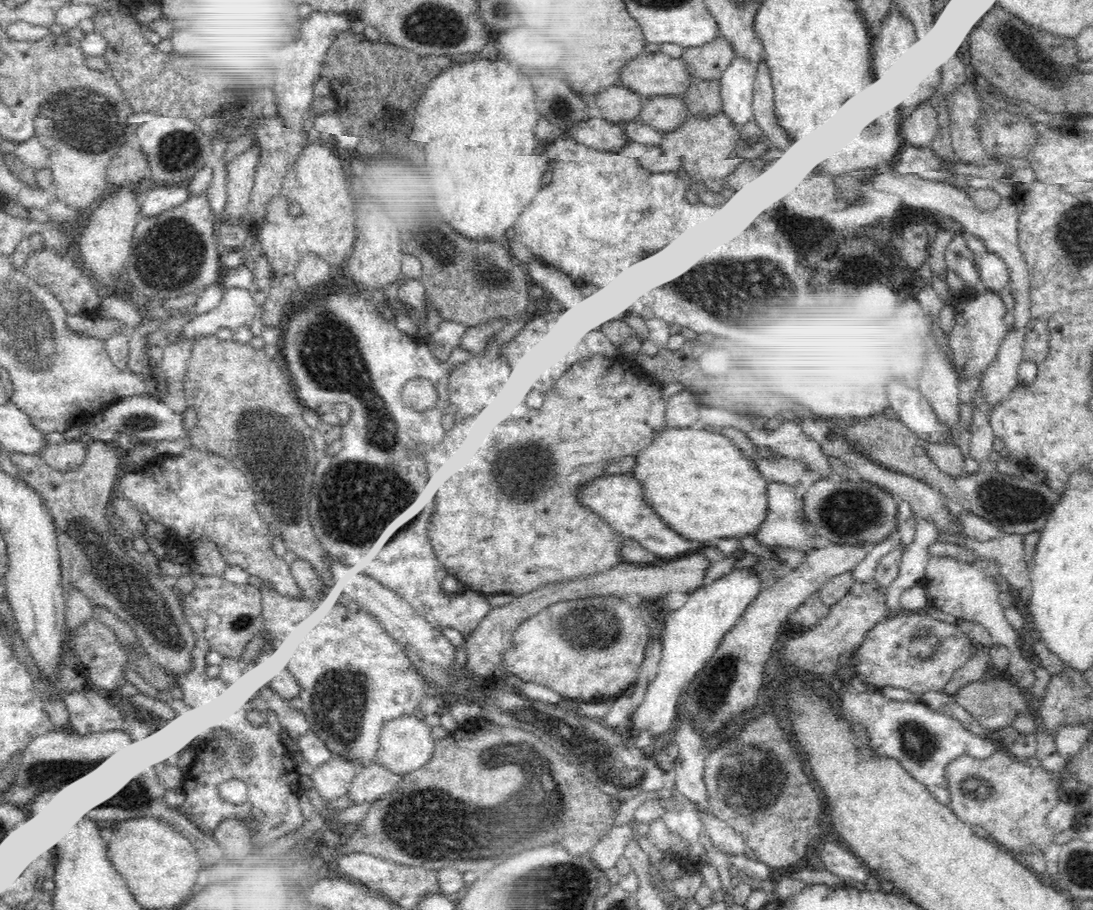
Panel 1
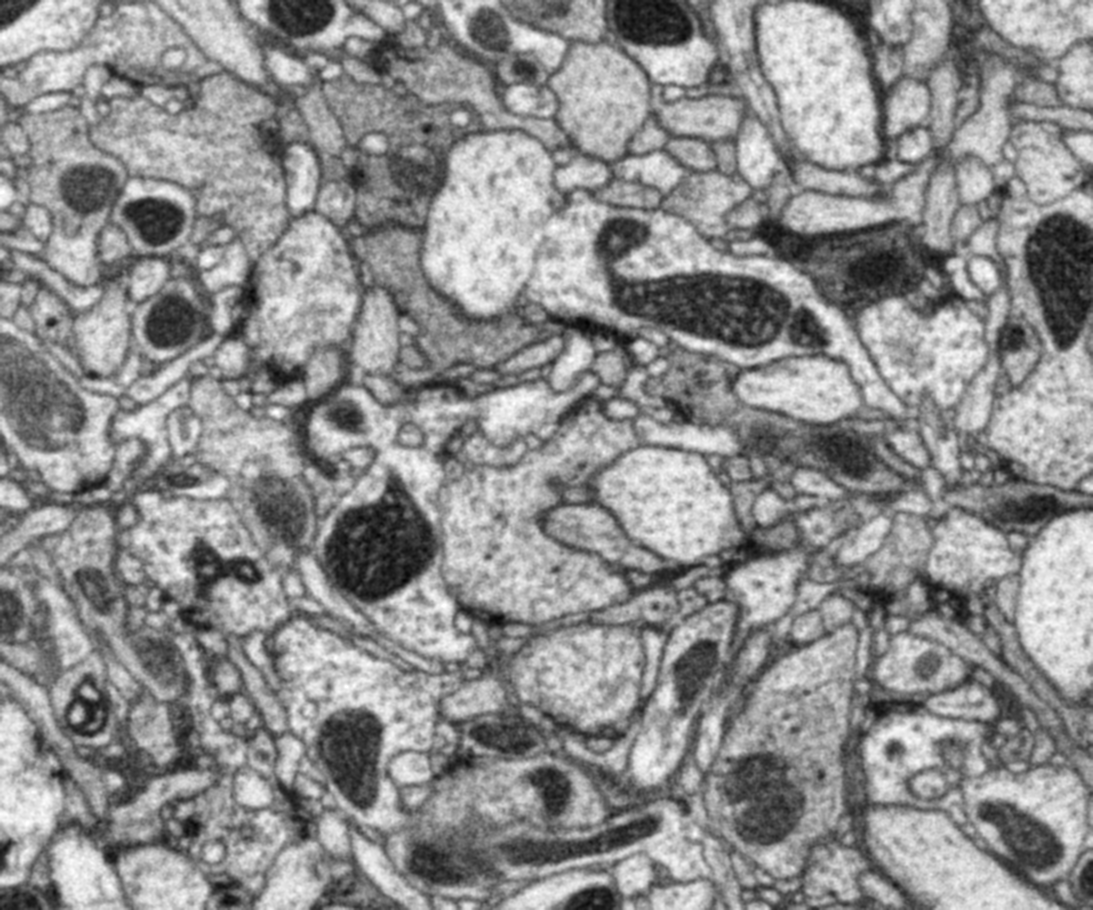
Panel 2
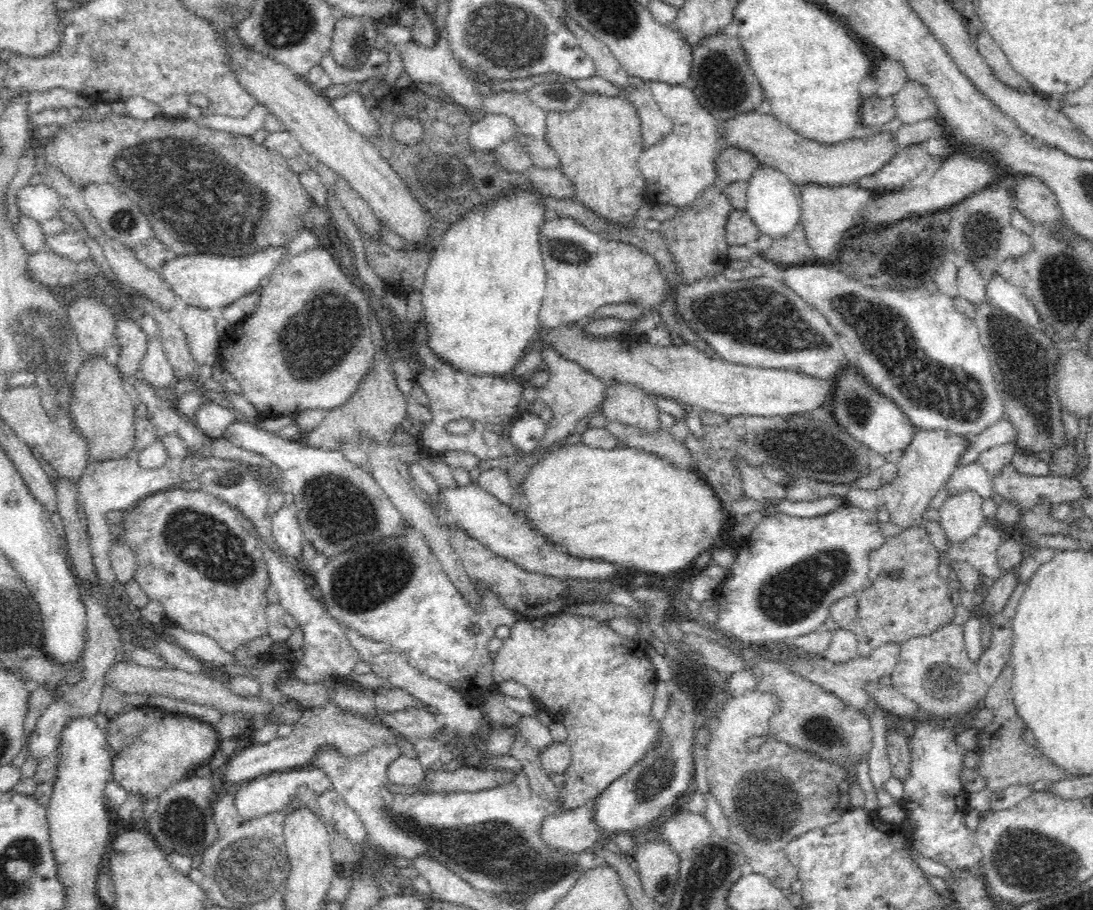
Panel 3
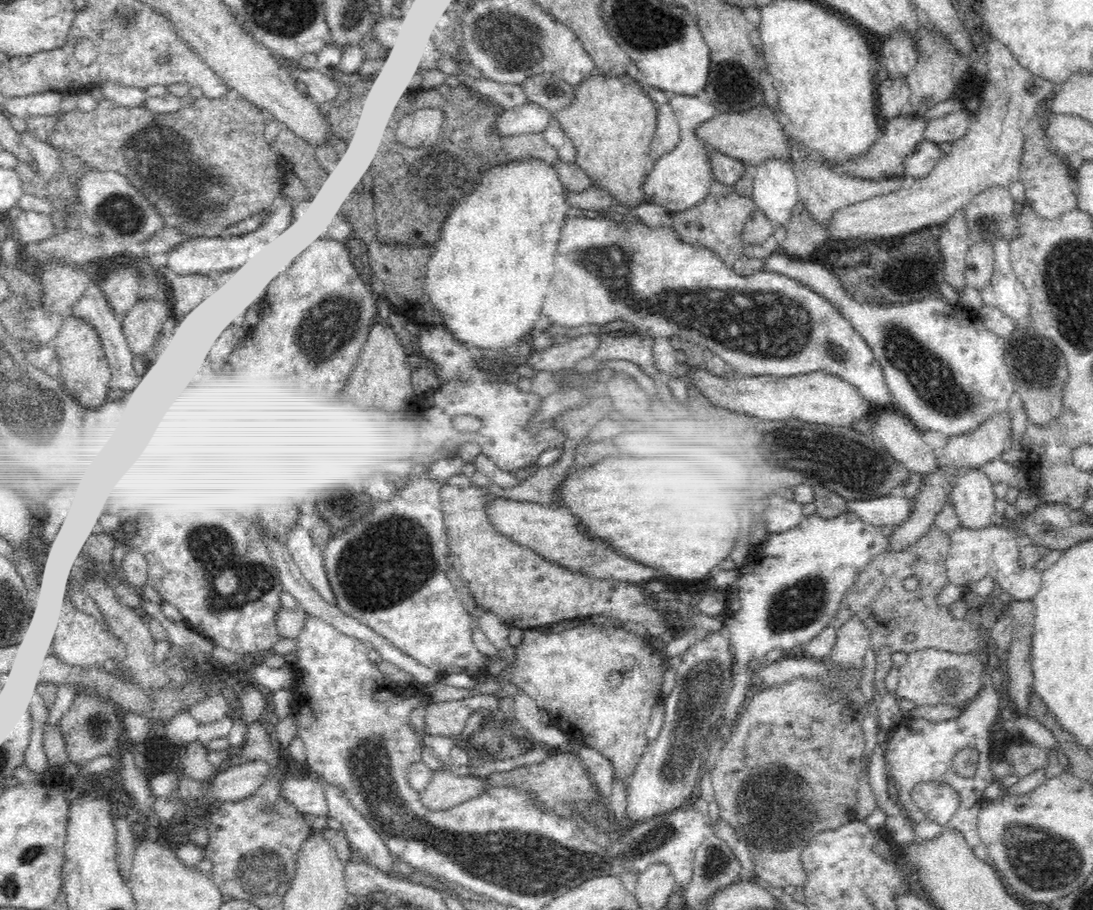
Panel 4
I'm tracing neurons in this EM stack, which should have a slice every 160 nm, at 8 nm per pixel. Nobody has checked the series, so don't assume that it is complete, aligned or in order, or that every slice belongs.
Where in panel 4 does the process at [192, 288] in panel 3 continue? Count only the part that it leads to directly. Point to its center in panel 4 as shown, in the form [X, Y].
[205, 256]

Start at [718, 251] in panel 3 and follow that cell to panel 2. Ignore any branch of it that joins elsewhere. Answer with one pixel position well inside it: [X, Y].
[704, 198]

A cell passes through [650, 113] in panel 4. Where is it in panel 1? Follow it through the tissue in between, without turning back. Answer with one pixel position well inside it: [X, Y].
[589, 19]

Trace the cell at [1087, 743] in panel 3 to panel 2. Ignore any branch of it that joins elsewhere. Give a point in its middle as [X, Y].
[1069, 619]

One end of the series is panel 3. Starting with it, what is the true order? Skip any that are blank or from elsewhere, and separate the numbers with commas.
3, 4, 2, 1

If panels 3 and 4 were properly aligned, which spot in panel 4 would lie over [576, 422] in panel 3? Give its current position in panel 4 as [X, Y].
[584, 427]

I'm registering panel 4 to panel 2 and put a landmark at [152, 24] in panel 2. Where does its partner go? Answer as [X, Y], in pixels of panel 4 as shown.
[141, 17]

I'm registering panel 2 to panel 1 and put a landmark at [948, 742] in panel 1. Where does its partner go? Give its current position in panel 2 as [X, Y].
[951, 747]

